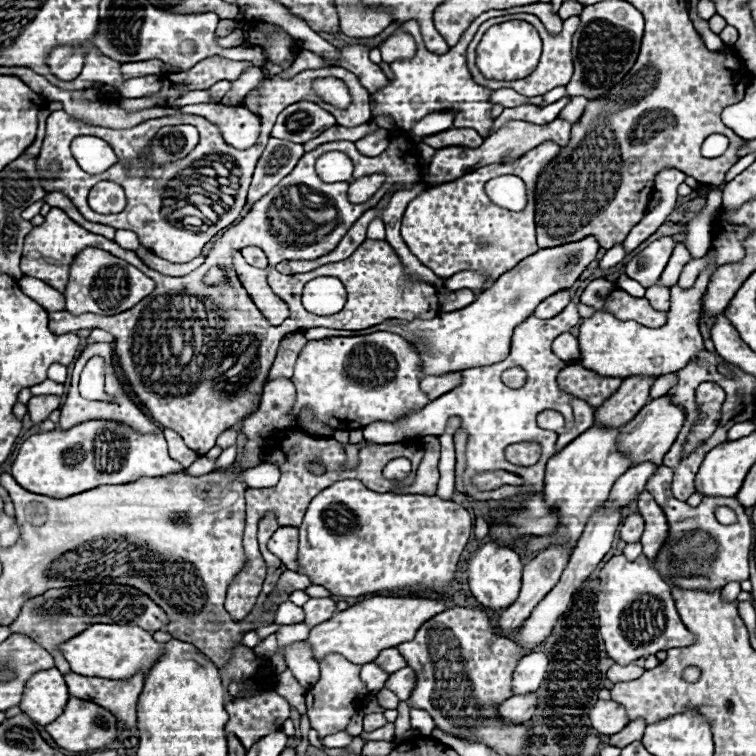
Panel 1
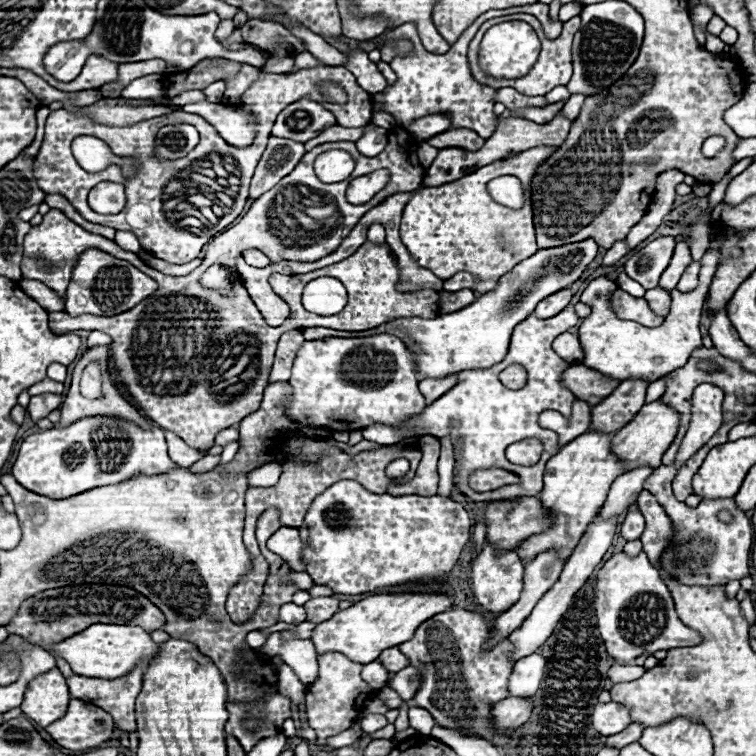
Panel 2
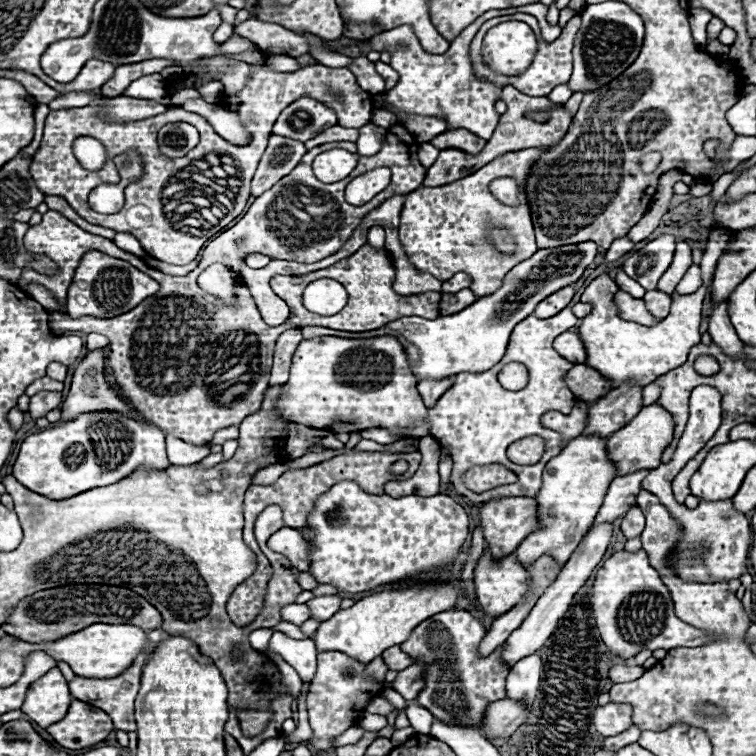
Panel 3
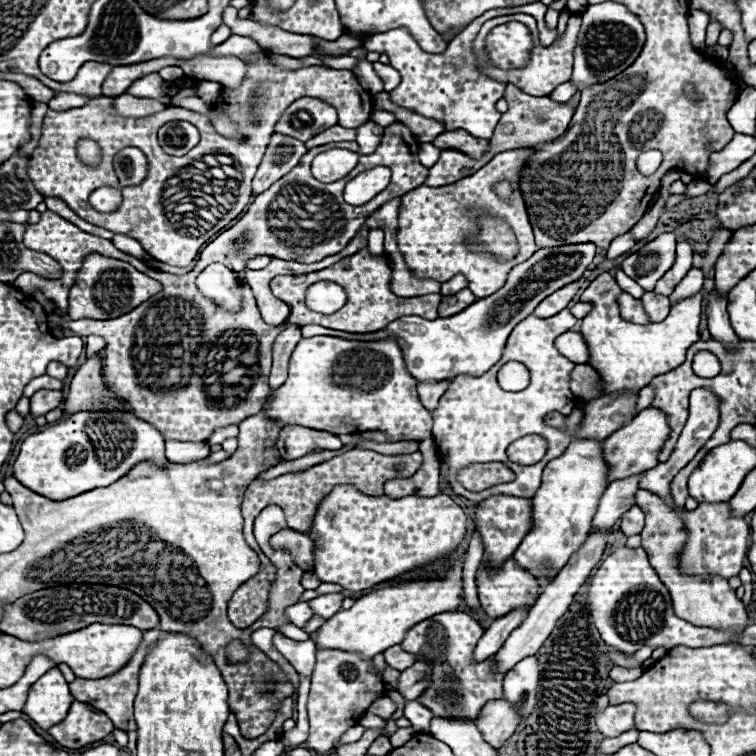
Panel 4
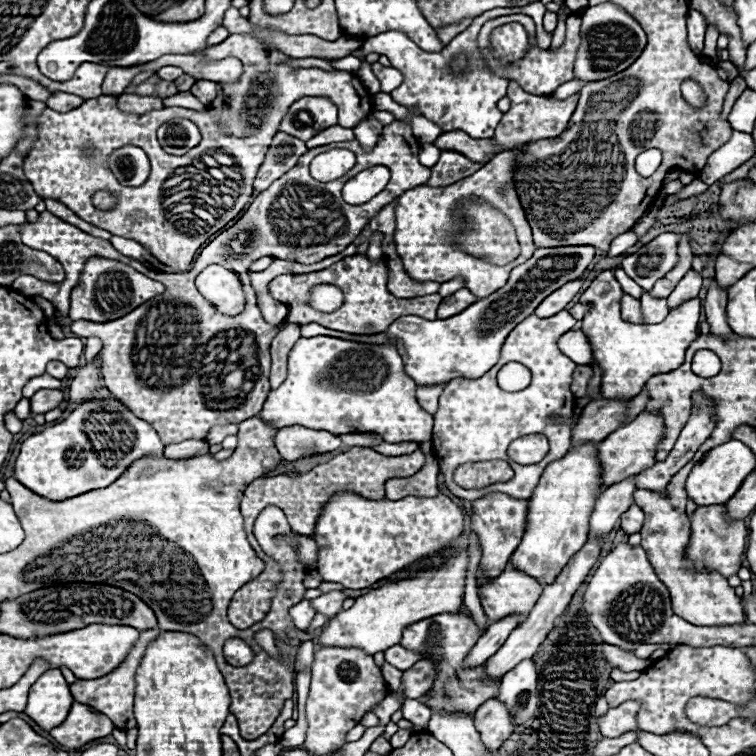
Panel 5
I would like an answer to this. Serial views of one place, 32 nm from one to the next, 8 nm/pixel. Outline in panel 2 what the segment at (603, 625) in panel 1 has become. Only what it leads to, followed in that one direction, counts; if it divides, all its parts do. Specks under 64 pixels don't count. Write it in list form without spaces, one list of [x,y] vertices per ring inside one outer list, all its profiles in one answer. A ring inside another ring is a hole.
[[[620,552],[614,554],[602,566],[602,570],[598,572],[594,610],[606,650],[620,664],[628,664],[630,660],[642,654],[694,646],[700,642],[698,632],[690,630],[676,616],[670,590],[660,578],[658,570],[648,562],[644,552],[638,554],[636,558],[628,558],[624,552]],[[640,596],[654,596],[654,598],[640,598]]]

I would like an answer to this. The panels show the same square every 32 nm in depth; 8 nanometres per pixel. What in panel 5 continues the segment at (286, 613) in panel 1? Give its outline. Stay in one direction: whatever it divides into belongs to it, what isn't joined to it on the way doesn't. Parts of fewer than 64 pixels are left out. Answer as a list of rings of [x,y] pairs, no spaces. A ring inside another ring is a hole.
[[[302,600],[302,602],[294,604],[294,606],[288,610],[288,614],[290,614],[290,618],[294,620],[296,628],[306,630],[308,624],[310,624],[310,620],[314,618],[316,612],[314,612],[314,608],[310,606],[310,600]]]

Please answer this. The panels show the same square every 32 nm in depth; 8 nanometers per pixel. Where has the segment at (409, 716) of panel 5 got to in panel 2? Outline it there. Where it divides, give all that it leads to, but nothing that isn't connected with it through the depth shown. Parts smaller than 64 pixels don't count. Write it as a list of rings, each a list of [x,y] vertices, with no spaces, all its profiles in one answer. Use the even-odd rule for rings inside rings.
[[[410,706],[408,710],[408,716],[412,720],[412,728],[420,734],[430,734],[430,730],[434,728],[434,718],[430,716],[428,710],[424,708],[416,708],[416,706]]]

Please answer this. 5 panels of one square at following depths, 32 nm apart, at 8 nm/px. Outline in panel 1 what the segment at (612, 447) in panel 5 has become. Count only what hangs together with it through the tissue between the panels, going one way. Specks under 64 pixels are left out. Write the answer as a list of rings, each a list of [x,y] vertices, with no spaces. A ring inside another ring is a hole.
[[[660,396],[654,398],[652,402],[648,402],[634,420],[630,420],[624,428],[622,428],[622,438],[618,438],[620,450],[632,458],[632,466],[634,464],[642,464],[646,460],[654,462],[654,464],[662,464],[662,456],[670,450],[670,444],[674,444],[674,440],[678,438],[678,432],[684,426],[684,418],[686,412],[674,404],[670,400],[670,396]]]

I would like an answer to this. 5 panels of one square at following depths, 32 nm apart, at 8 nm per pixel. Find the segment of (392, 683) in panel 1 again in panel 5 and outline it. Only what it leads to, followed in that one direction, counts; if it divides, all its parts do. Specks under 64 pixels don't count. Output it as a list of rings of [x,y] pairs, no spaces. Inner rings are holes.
[[[428,658],[414,664],[414,668],[408,668],[402,674],[402,684],[400,684],[404,696],[414,700],[414,698],[420,698],[422,694],[426,694],[428,688],[432,686],[432,682],[434,682],[434,676],[436,676],[434,668],[436,668],[434,662],[428,660]]]

